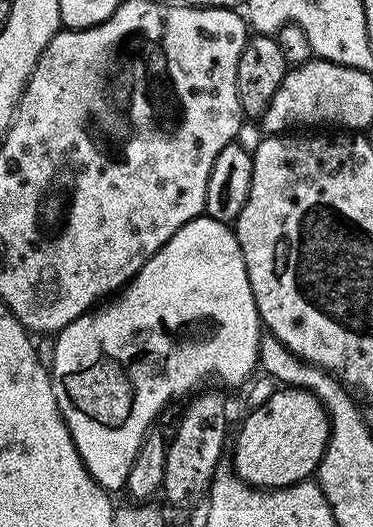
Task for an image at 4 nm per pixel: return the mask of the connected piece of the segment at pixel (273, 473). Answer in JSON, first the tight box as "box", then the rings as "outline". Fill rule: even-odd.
{"box":[233,386,332,489],"outline":[[[280,386],[280,391],[275,391],[256,411],[247,415],[239,436],[234,436],[235,459],[233,466],[236,475],[250,487],[260,489],[278,489],[293,487],[296,483],[310,480],[316,474],[318,465],[326,453],[328,444],[332,442],[332,422],[329,412],[323,407],[319,397],[302,386]]]}

